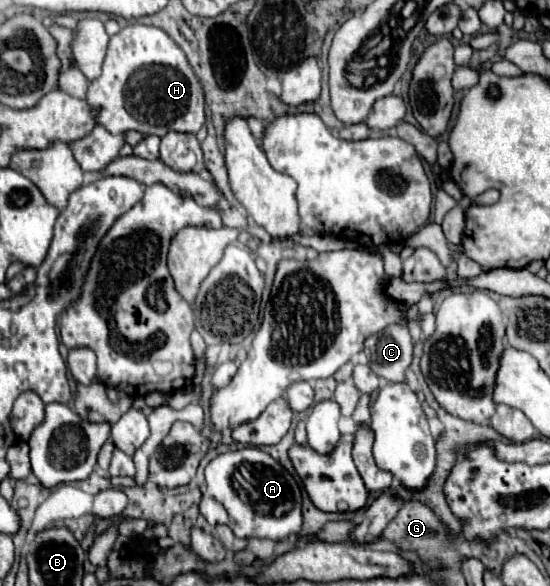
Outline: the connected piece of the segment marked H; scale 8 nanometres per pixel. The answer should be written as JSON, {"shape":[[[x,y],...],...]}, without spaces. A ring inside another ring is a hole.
{"shape":[[[128,24],[110,38],[102,74],[92,80],[86,100],[102,108],[98,122],[112,134],[128,130],[156,136],[170,130],[196,134],[206,120],[204,92],[184,50],[156,26]]]}

